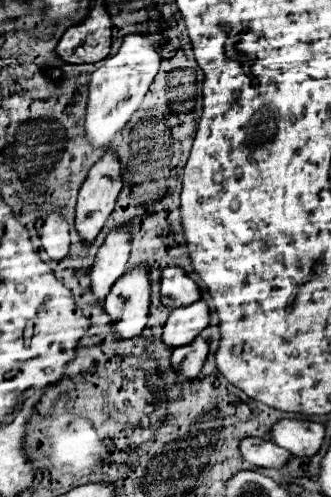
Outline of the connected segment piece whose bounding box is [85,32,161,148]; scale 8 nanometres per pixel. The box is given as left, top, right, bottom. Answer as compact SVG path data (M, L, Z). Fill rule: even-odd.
M131 32L123 36L123 44L119 52L111 58L105 58L99 68L91 74L89 84L89 104L87 104L87 118L85 118L85 132L87 140L95 146L107 146L113 136L129 122L131 114L143 102L155 74L159 72L161 56L151 40L147 40L141 32Z

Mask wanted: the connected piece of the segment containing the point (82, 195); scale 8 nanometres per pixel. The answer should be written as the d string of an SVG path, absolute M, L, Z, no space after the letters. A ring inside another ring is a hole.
M105 152L101 156L101 160L91 168L83 188L79 190L79 200L77 200L77 216L75 216L75 226L77 232L83 236L85 244L91 244L97 234L101 232L107 216L113 212L117 196L123 188L123 180L121 180L121 162L117 158L115 152Z

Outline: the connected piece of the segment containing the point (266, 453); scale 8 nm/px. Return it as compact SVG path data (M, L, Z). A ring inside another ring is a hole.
M245 438L239 448L243 458L259 468L283 468L291 458L289 450L263 438Z

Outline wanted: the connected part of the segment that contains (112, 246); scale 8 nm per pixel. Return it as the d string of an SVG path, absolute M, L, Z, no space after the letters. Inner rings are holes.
M125 228L111 230L105 242L101 244L95 256L95 264L91 268L93 294L97 298L105 298L109 286L113 286L113 282L125 272L129 252L131 252L131 230Z

